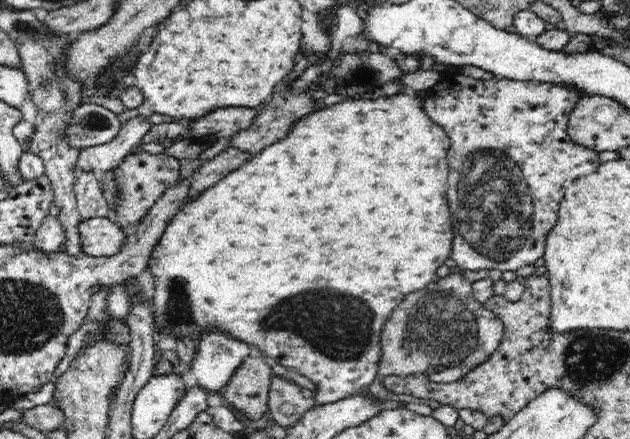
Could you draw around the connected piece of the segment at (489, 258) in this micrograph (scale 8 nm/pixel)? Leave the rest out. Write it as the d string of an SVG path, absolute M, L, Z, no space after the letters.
M451 68L445 74L442 74L442 77L434 85L431 89L426 93L425 98L423 99L423 112L430 120L433 121L434 124L440 125L441 129L448 135L450 141L450 151L448 151L448 167L450 167L450 175L448 175L448 201L450 201L450 213L452 213L452 221L454 221L454 227L456 227L456 231L462 235L456 235L456 241L454 241L454 249L452 249L452 259L456 261L457 265L462 270L468 271L480 271L480 269L500 269L500 271L516 271L520 269L520 267L524 267L524 265L532 265L538 259L542 259L545 250L545 237L547 233L552 229L555 221L557 220L557 213L560 202L565 194L565 189L576 179L582 177L586 174L592 173L600 164L600 160L598 160L598 151L592 148L588 148L588 146L584 145L575 145L575 141L572 141L572 137L567 133L567 125L568 119L570 117L570 113L574 107L576 107L576 103L579 101L578 92L574 92L572 89L564 88L559 86L558 84L552 84L552 82L539 82L538 80L512 80L512 78L498 78L492 77L484 80L484 78L472 78L467 76L466 74L460 73L460 71Z

